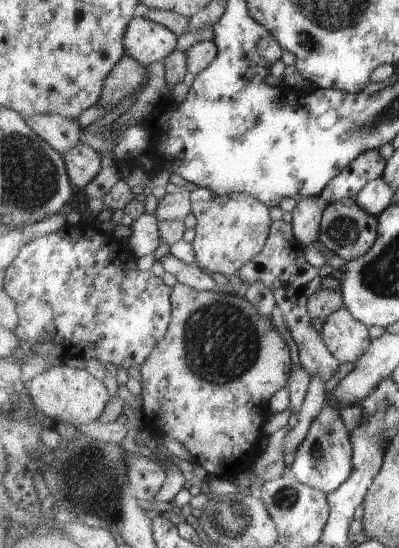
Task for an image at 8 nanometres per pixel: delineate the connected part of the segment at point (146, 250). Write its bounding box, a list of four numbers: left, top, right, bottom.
[126,213,163,259]

